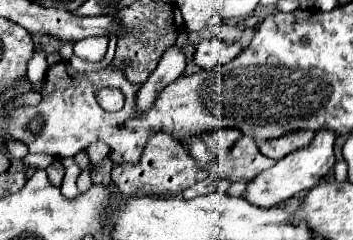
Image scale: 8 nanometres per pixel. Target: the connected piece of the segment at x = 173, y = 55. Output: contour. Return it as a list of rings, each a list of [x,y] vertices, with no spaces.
[[[179,45],[169,47],[163,53],[157,69],[151,73],[151,77],[143,83],[141,91],[137,93],[137,107],[149,107],[149,103],[153,103],[153,99],[157,97],[157,91],[161,91],[161,87],[165,87],[167,83],[171,83],[183,75],[185,65],[187,65],[187,59],[185,59],[183,47],[179,47]]]

